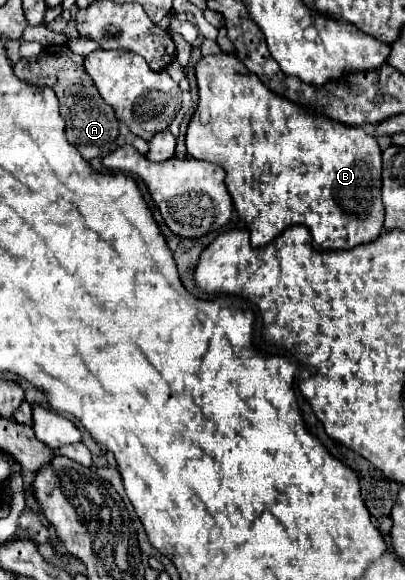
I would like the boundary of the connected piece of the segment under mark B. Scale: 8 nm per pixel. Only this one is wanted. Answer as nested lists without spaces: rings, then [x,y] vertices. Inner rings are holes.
[[[221,53],[221,55],[201,57],[201,61],[195,67],[195,73],[197,73],[197,83],[199,83],[199,105],[187,127],[187,157],[199,159],[199,161],[209,161],[209,163],[221,165],[225,169],[225,173],[227,173],[225,185],[231,193],[231,199],[233,199],[233,205],[235,205],[239,217],[247,223],[247,229],[251,233],[251,247],[265,247],[267,243],[271,243],[277,235],[281,235],[291,225],[307,227],[311,231],[313,247],[317,251],[351,249],[351,247],[375,241],[381,235],[383,219],[385,219],[385,207],[381,201],[381,149],[373,135],[369,135],[363,127],[345,127],[333,119],[309,115],[305,109],[297,107],[295,103],[291,103],[291,101],[275,95],[271,89],[267,89],[261,83],[261,79],[255,73],[251,73],[235,55]]]

